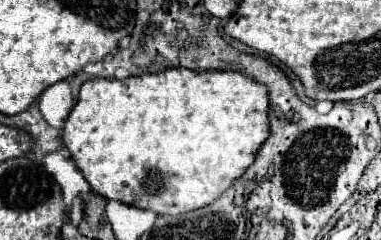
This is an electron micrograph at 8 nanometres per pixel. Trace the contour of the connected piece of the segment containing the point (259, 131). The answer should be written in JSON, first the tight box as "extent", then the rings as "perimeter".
{"extent":[62,68,268,214],"perimeter":[[[168,68],[158,74],[130,76],[126,80],[92,78],[82,84],[80,98],[64,120],[62,142],[92,192],[156,214],[180,214],[214,202],[230,188],[232,180],[246,172],[268,136],[266,112],[266,86],[234,70],[192,72]]]}

